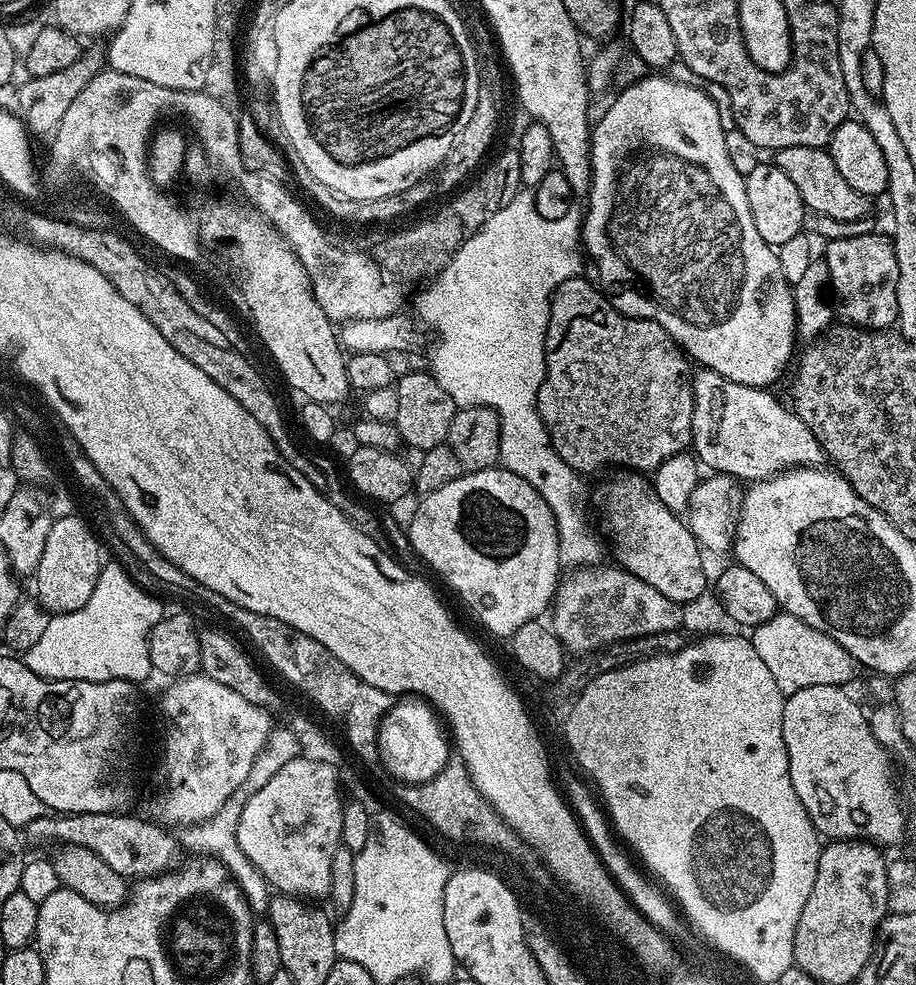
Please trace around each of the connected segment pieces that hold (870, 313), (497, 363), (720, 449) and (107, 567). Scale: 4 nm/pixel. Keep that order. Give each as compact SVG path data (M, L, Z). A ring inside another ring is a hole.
M873 234L827 241L822 257L829 264L830 292L836 295L834 312L854 328L888 330L897 323L898 258L887 235Z
M522 190L502 210L491 213L486 222L450 258L432 284L416 300L419 323L429 328L440 341L432 348L432 377L450 394L457 408L486 406L493 408L500 419L501 448L499 463L518 474L542 494L546 506L556 519L560 562L564 566L592 566L600 556L600 540L588 529L588 520L580 509L584 496L581 473L575 472L558 454L538 414L536 399L546 375L546 330L550 318L552 294L562 282L581 275L585 270L582 255L582 216L572 210L557 221L547 221L535 209L535 194Z
M700 368L697 373L692 376L694 418L691 447L705 469L730 476L737 482L755 482L768 480L789 468L825 463L826 457L818 438L814 438L814 430L810 430L791 407L779 404L768 388L730 382L730 378L722 378L722 374L709 368Z
M105 563L98 574L98 582L94 586L94 594L90 594L90 602L86 602L86 606L82 606L73 612L61 612L53 615L51 619L49 619L46 631L42 633L42 638L38 638L38 642L34 642L34 646L30 646L30 650L23 653L22 659L25 666L30 670L34 670L34 674L38 674L47 680L71 680L73 682L83 682L86 684L101 684L107 680L131 680L133 682L139 682L139 680L146 679L148 675L153 675L154 669L150 662L150 652L148 650L148 636L152 632L152 627L154 627L159 620L163 620L165 615L166 609L164 609L150 593L143 592L143 590L128 577L128 572L122 565Z

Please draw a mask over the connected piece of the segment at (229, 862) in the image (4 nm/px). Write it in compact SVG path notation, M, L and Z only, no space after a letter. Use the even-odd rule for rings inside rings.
M243 795L231 796L222 806L222 810L218 810L218 814L214 814L210 819L202 821L201 824L185 827L183 829L184 840L182 836L182 844L183 847L185 844L188 848L194 848L192 850L195 853L210 856L219 864L224 864L232 879L236 881L237 886L242 890L242 894L248 903L248 909L252 912L253 917L260 918L267 913L274 892L269 885L268 879L249 862L246 854L242 854L242 848L238 846L236 841L238 818L244 809L244 802L245 797Z

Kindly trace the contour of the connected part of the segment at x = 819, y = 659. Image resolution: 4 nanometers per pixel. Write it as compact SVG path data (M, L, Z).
M778 612L774 618L759 624L751 631L750 639L758 658L769 667L774 682L785 696L808 686L843 687L860 672L857 660L838 642L785 612Z

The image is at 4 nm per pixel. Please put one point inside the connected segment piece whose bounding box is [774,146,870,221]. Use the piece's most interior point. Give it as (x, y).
(823, 191)

